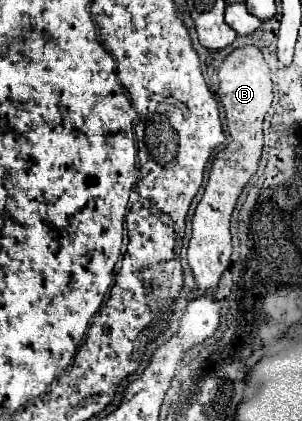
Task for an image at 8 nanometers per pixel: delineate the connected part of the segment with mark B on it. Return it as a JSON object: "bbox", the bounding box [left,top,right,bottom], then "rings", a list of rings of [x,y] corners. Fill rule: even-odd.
{"bbox":[188,46,272,294],"rings":[[[244,46],[224,58],[220,72],[218,98],[226,112],[230,144],[216,156],[204,196],[192,218],[192,238],[188,262],[196,278],[196,294],[212,294],[222,272],[230,266],[230,216],[246,182],[256,174],[262,154],[262,122],[272,104],[272,80],[268,64],[256,46]]]}

